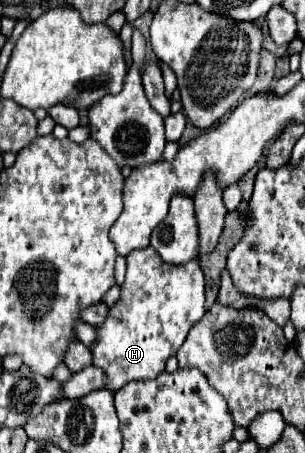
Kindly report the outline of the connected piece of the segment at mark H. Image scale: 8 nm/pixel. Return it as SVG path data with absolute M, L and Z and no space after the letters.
M152 246L132 250L126 258L126 280L122 284L122 294L118 302L112 304L108 318L102 326L98 326L98 340L92 346L94 366L102 368L108 376L108 390L120 390L124 384L132 380L146 380L156 378L164 372L166 360L170 356L176 356L178 348L184 344L190 328L204 318L204 274L198 266L198 260L190 260L186 264L166 264Z

